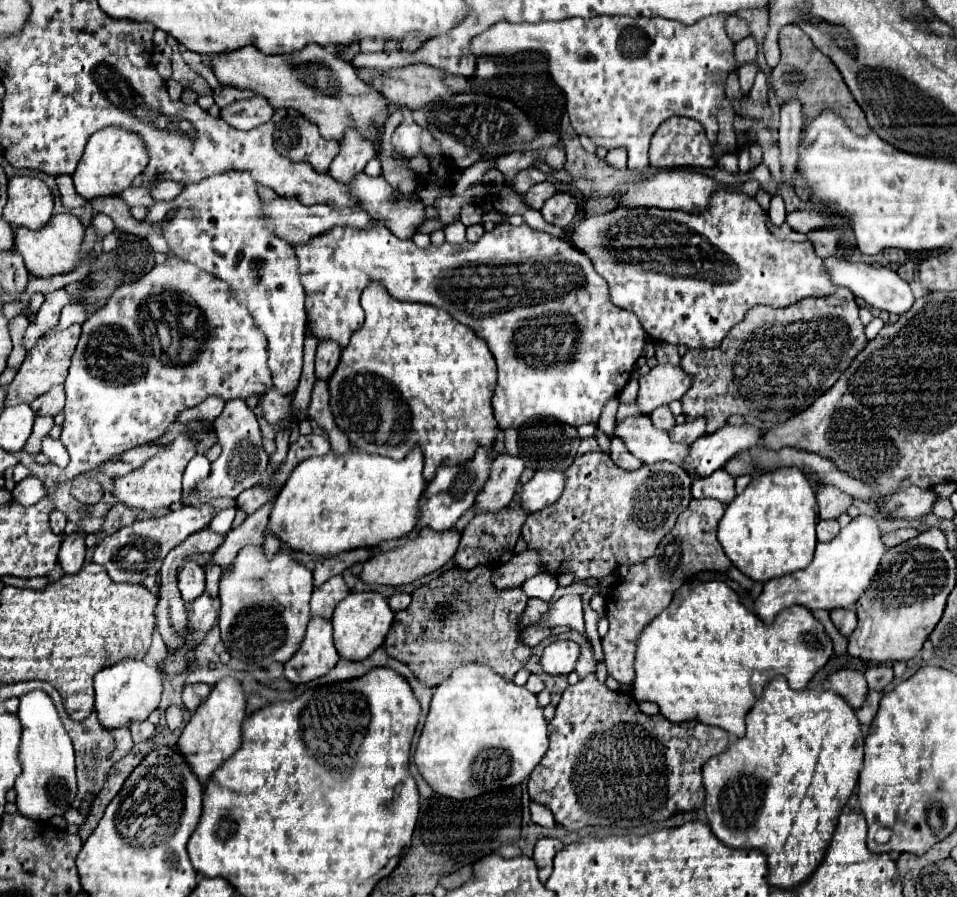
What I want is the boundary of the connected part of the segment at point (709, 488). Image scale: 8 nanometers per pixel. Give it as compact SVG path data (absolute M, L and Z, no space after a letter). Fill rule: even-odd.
M714 471L710 477L704 479L694 479L692 481L692 495L694 499L702 497L712 497L728 505L736 493L734 493L734 477L728 475L728 471Z

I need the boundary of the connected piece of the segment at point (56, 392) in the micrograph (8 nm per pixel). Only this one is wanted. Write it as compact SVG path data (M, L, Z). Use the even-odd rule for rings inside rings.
M62 385L52 387L52 391L38 397L30 407L32 407L32 411L36 411L36 415L56 417L64 409L64 387Z

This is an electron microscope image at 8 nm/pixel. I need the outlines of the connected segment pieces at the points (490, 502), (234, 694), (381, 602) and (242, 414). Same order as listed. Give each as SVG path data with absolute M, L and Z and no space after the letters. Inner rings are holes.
M498 455L492 461L488 483L484 483L480 495L476 497L474 503L476 513L492 513L504 509L516 493L522 471L524 471L524 461L520 457Z
M226 677L222 679L208 699L198 707L198 711L192 715L188 725L184 727L176 747L178 751L188 759L188 765L192 767L192 773L200 777L200 783L206 783L208 777L226 761L234 751L240 747L242 739L242 721L244 721L244 709L246 709L246 695L238 681Z
M364 591L364 593L348 593L348 597L336 607L332 625L334 625L334 645L338 649L338 655L348 661L360 661L372 655L374 649L378 649L384 643L384 637L392 625L394 613L388 605L388 601L380 593Z
M232 399L226 403L222 415L214 421L214 431L218 435L218 443L222 445L222 453L216 461L212 461L208 479L200 483L200 495L204 495L204 499L216 499L216 497L236 499L244 489L250 489L256 483L260 483L268 467L268 453L262 447L260 425L254 411L246 407L246 401Z

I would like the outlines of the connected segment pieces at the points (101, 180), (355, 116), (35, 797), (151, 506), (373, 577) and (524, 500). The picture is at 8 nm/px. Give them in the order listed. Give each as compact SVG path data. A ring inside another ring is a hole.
M106 127L88 139L86 151L72 175L76 193L88 201L96 197L118 197L126 187L132 185L134 177L140 175L146 165L148 153L138 135L116 127Z
M308 43L304 49L290 55L264 55L248 45L240 51L210 57L212 69L222 83L262 95L274 109L296 109L328 139L342 143L346 129L356 129L380 147L380 135L388 119L388 115L384 115L384 107L390 105L388 99L384 99L380 91L362 83L356 69L348 61L332 55L326 47ZM372 127L376 127L376 133L372 133Z
M32 691L20 697L18 717L22 723L20 759L22 773L16 779L16 807L18 811L36 821L48 821L54 815L64 815L76 799L76 773L74 773L74 749L62 721L52 705L52 699L44 691Z
M184 433L174 439L174 443L168 445L166 451L160 451L154 459L144 463L140 469L118 477L114 483L114 497L118 497L122 503L126 503L132 509L144 509L144 511L166 511L172 505L180 503L182 499L182 475L186 463L196 455L196 435Z
M426 527L416 537L410 537L404 547L394 549L394 551L386 551L386 553L380 553L380 555L368 559L362 567L360 579L368 585L374 585L374 583L376 585L392 585L392 587L408 585L408 583L444 567L452 559L452 555L456 553L458 541L460 541L460 533L456 533L452 529L438 533L438 531L432 531L432 529Z
M536 471L534 477L526 485L522 485L522 491L518 493L520 507L526 511L526 515L542 511L562 495L564 481L564 473Z

